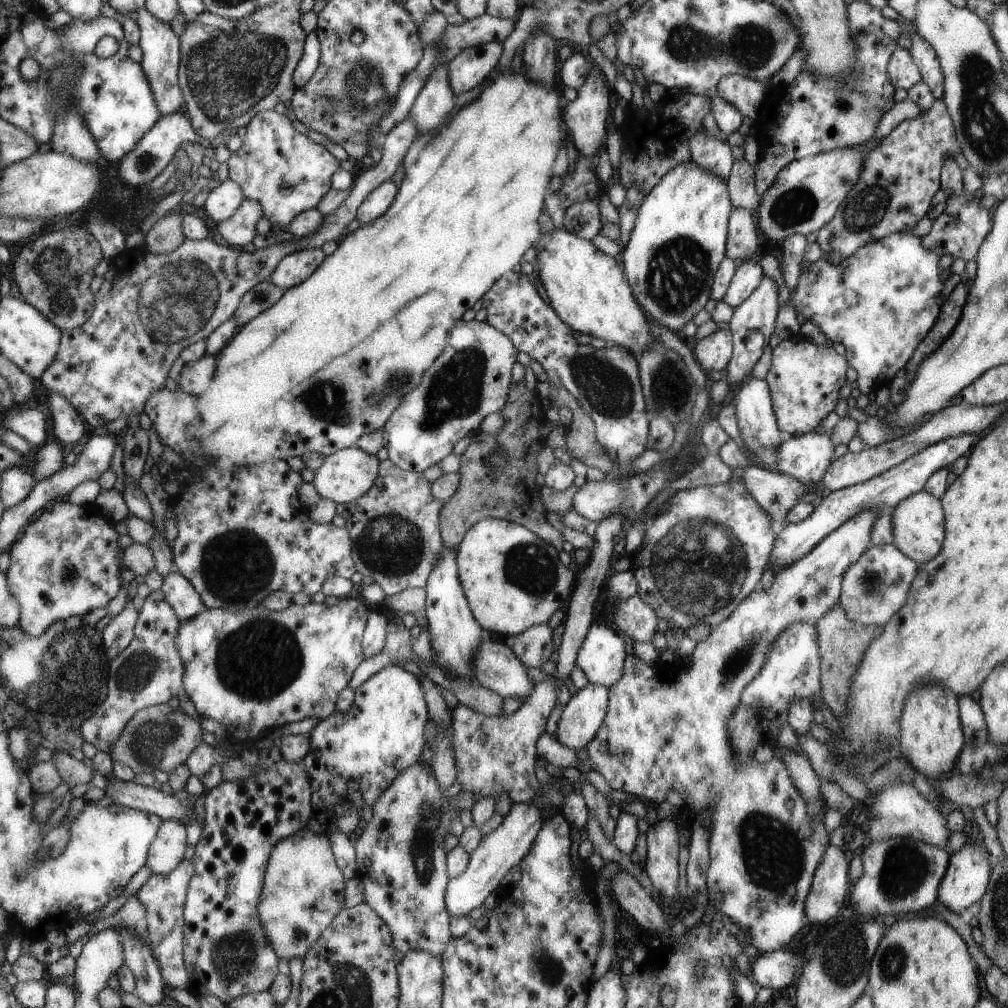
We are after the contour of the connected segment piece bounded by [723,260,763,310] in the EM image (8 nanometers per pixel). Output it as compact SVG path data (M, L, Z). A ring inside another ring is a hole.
M750 260L739 262L738 268L728 286L723 302L732 309L738 309L755 291L762 279L760 263Z

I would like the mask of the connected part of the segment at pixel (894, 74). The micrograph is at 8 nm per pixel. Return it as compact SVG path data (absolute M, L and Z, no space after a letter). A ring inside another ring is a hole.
M896 48L891 55L887 72L895 89L902 88L906 91L923 78L911 52L904 48Z

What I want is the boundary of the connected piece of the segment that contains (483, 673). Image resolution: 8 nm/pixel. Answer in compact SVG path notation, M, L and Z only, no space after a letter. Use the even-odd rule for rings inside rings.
M487 637L476 652L475 678L503 699L516 697L522 701L531 696L535 684L526 674L526 666L502 639Z

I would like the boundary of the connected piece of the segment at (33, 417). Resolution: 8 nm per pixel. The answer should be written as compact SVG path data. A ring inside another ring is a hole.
M16 405L6 412L2 427L20 434L35 449L43 448L50 442L50 422L40 410Z

